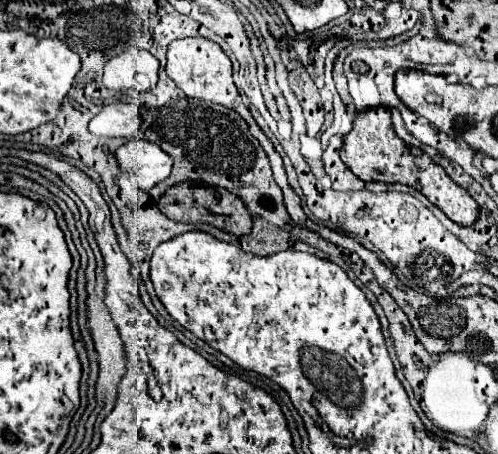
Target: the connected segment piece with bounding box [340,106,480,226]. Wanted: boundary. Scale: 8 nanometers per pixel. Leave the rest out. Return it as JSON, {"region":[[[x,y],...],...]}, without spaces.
{"region":[[[384,106],[370,108],[356,116],[352,132],[343,137],[340,156],[346,162],[346,166],[364,182],[386,182],[386,184],[400,182],[400,184],[416,188],[434,206],[438,206],[452,222],[460,226],[472,226],[478,218],[480,208],[476,200],[464,188],[452,182],[448,174],[444,172],[444,168],[432,162],[424,150],[412,148],[396,136],[392,128],[392,120],[390,120],[390,110]]]}

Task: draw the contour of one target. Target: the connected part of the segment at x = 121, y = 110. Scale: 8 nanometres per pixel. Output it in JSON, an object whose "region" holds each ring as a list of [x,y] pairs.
{"region":[[[118,102],[104,106],[88,124],[88,130],[104,138],[130,138],[140,128],[142,120],[136,104]]]}

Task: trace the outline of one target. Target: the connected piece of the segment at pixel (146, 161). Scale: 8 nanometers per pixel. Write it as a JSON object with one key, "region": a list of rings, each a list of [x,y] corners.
{"region":[[[134,138],[116,150],[120,170],[136,180],[142,190],[150,190],[166,180],[172,170],[172,158],[154,142]]]}

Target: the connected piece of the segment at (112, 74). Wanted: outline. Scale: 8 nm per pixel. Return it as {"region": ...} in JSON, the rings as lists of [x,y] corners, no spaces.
{"region":[[[132,46],[108,60],[102,80],[110,90],[150,90],[158,82],[158,60],[150,52]]]}

